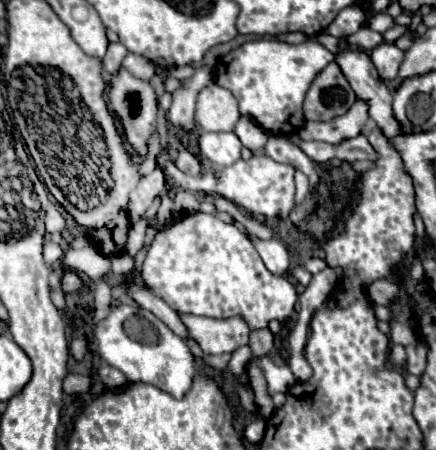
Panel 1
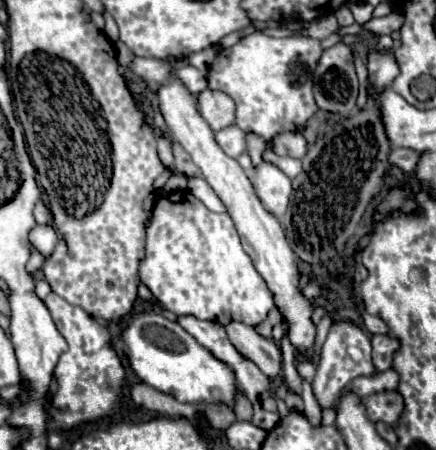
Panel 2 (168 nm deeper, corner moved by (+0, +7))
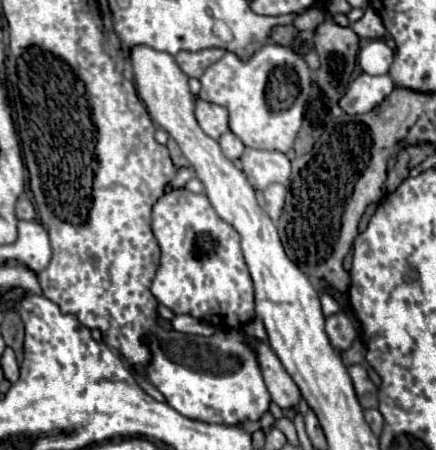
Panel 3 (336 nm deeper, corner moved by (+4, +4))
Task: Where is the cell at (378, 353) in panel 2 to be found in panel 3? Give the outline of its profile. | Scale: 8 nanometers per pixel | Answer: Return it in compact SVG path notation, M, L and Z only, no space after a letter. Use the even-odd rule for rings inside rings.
M352 364L352 366L348 366L348 374L352 376L356 396L362 404L362 408L376 408L378 406L378 388L368 378L366 368L362 364Z

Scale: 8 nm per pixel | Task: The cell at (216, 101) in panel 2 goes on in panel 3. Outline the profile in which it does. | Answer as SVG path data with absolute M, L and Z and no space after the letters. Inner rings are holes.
M196 100L196 120L200 128L214 140L218 140L224 132L228 132L228 110L224 106Z

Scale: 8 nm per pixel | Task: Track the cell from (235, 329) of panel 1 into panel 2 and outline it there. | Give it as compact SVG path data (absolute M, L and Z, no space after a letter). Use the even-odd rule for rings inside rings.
M232 321L226 327L226 333L232 341L232 345L238 349L238 353L252 363L258 365L258 369L268 375L270 379L276 379L280 375L282 367L282 353L276 343L256 333L254 327Z

